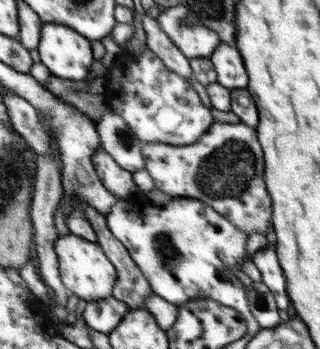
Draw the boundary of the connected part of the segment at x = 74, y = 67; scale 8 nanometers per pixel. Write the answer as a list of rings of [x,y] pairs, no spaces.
[[[44,23],[38,45],[41,64],[53,76],[82,84],[94,61],[86,36],[63,24]]]

